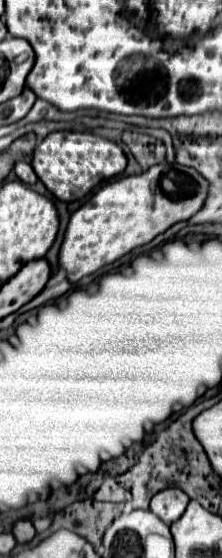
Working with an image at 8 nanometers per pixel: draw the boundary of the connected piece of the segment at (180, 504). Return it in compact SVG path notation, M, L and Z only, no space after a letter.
M165 488L151 498L151 512L165 524L173 524L185 512L189 496L179 488Z

